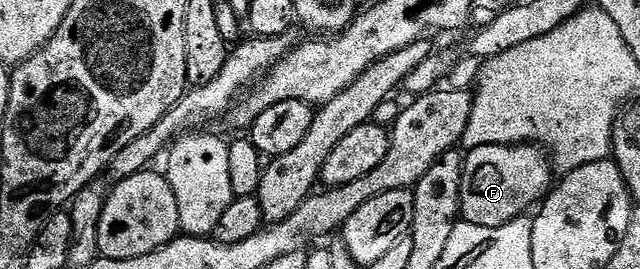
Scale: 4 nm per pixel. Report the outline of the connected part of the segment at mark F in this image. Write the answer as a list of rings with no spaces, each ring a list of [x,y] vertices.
[[[535,143],[478,145],[469,150],[464,158],[460,188],[460,216],[469,225],[502,227],[516,217],[525,216],[528,208],[543,202],[553,188],[554,169],[549,154]]]

